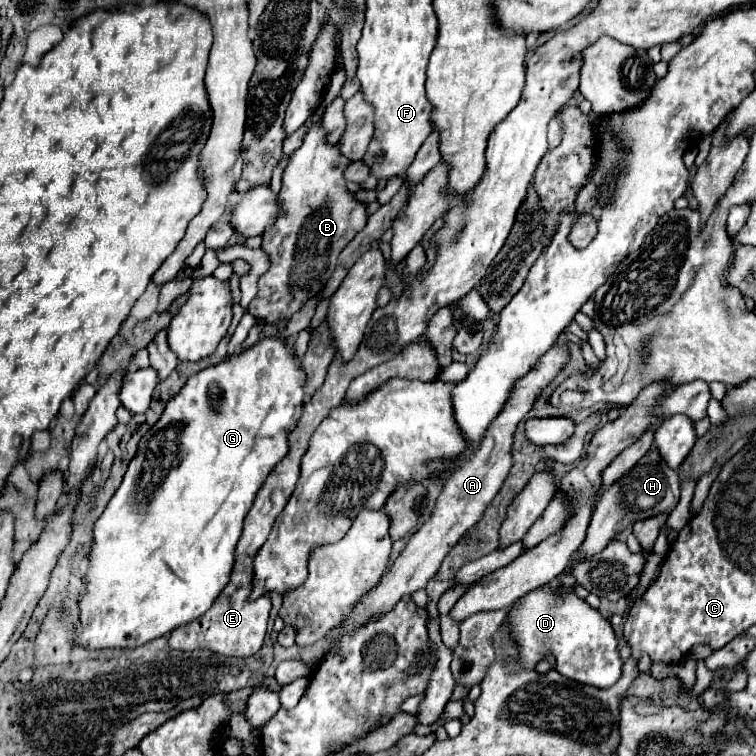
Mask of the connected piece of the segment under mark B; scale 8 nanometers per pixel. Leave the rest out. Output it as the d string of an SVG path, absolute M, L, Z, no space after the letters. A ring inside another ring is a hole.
M317 121L309 129L303 145L293 153L293 157L289 159L289 165L283 171L283 187L281 187L281 193L277 199L281 213L277 215L273 225L267 227L263 233L261 249L269 257L269 271L265 275L261 275L261 279L257 283L259 291L249 305L249 313L255 319L265 319L265 323L269 323L269 325L279 323L281 319L289 321L293 313L297 313L311 297L315 297L325 287L325 283L333 275L337 255L365 227L365 223L367 223L365 203L357 201L345 189L343 171L347 169L347 165L349 165L349 161L341 155L337 145L325 145L325 133L321 129L321 123Z

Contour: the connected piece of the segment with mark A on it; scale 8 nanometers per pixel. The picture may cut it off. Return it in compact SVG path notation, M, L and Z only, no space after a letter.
M557 341L547 353L543 353L539 357L539 361L529 369L527 375L523 375L521 379L515 381L513 391L509 395L509 399L505 401L505 407L501 409L501 413L493 419L493 423L489 425L489 431L485 433L481 445L477 447L477 451L473 451L473 455L467 457L465 465L457 467L447 479L445 479L445 487L443 493L437 499L435 511L431 515L431 519L407 541L405 549L401 551L401 555L395 559L391 571L387 571L381 579L381 583L377 587L373 587L371 591L367 591L351 609L351 613L341 621L341 625L337 627L337 631L333 633L329 645L325 647L323 657L313 661L313 667L319 667L325 661L327 653L333 653L339 643L341 637L351 635L353 631L357 631L359 627L371 623L373 619L379 619L381 615L389 613L397 601L401 601L401 597L411 595L413 591L421 589L427 585L427 581L439 571L443 557L457 545L457 541L461 539L461 535L473 527L473 523L477 523L477 519L483 515L485 507L491 503L491 499L497 495L497 491L501 489L505 477L509 475L509 469L513 465L513 457L511 457L511 447L513 447L513 435L515 429L519 425L519 421L533 409L537 397L541 395L541 391L557 377L557 373L567 365L569 361L569 347L567 341Z

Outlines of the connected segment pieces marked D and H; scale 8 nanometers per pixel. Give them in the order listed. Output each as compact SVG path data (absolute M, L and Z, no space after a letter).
M553 587L531 591L511 607L507 625L521 649L517 659L521 667L535 667L543 653L551 649L555 669L567 679L593 687L611 687L621 677L623 661L617 649L619 639L611 623L597 609L591 609L583 599L579 599L575 591L563 593Z
M651 449L649 455L645 455L645 459L639 463L637 469L633 467L625 475L621 475L617 479L617 483L613 483L595 503L591 523L587 529L587 537L581 543L575 559L577 561L591 559L599 551L603 551L615 535L623 533L635 521L641 521L641 519L647 519L647 517L653 517L659 513L669 515L675 509L677 501L679 501L679 475L677 475L677 471L667 467L667 463L659 457L657 449Z

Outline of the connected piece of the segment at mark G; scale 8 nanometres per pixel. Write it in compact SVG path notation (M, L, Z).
M269 337L269 339L259 341L253 347L245 349L239 355L227 357L223 363L219 363L215 367L207 367L207 369L199 371L183 385L183 389L173 399L169 399L159 421L141 439L137 455L129 463L129 469L123 477L121 487L111 497L103 515L95 521L93 547L89 551L89 567L87 567L87 573L83 579L85 591L79 599L79 623L83 627L83 633L79 633L73 639L75 645L79 645L83 649L91 649L91 651L139 647L139 645L145 645L157 637L171 633L173 629L177 629L181 625L191 623L193 619L203 615L213 605L217 595L229 583L229 575L231 575L233 561L235 561L235 545L237 545L241 531L243 531L243 519L249 513L249 509L257 497L257 491L265 483L269 469L273 469L287 455L287 449L289 449L287 435L297 425L297 421L303 413L303 387L301 387L303 379L305 379L305 375L301 375L301 363L293 355L293 351L285 345L285 341L277 339L277 337Z

